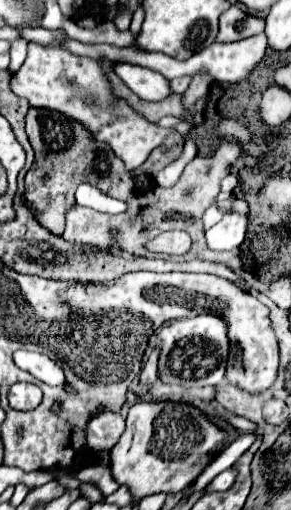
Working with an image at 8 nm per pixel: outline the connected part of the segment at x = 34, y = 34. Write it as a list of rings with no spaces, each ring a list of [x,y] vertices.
[[[36,27],[36,29],[22,29],[22,39],[26,41],[36,41],[40,45],[54,45],[56,41],[60,39],[66,39],[64,49],[72,51],[72,53],[78,53],[78,55],[88,55],[88,57],[94,57],[98,59],[100,55],[104,55],[106,59],[110,59],[112,63],[132,63],[132,65],[142,65],[142,67],[148,67],[148,69],[154,69],[154,71],[160,71],[164,77],[168,79],[174,79],[174,77],[182,77],[182,75],[196,75],[198,71],[206,71],[210,73],[216,81],[226,81],[226,83],[238,83],[242,79],[246,79],[250,75],[250,71],[256,67],[256,63],[264,57],[266,53],[266,47],[268,47],[268,39],[264,37],[264,33],[260,35],[254,35],[254,37],[248,37],[248,39],[242,39],[242,41],[236,41],[236,43],[212,43],[210,47],[202,49],[200,53],[196,53],[194,57],[186,59],[186,61],[178,61],[178,59],[172,59],[164,53],[150,53],[150,51],[138,51],[136,47],[128,47],[128,49],[116,49],[116,47],[110,47],[110,45],[84,45],[80,41],[72,41],[68,39],[66,35],[62,35],[60,31],[48,31],[44,27]]]

